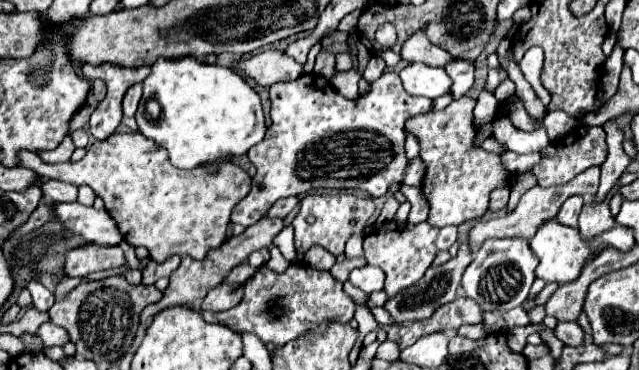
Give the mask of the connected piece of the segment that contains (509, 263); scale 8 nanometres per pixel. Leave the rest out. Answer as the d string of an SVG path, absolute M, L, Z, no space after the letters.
M488 239L480 245L474 261L462 275L466 297L474 299L484 311L508 311L522 305L536 279L536 257L526 239Z

